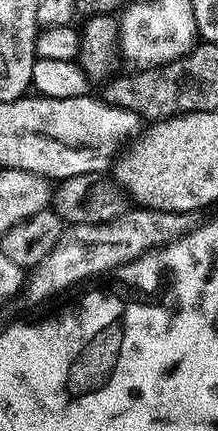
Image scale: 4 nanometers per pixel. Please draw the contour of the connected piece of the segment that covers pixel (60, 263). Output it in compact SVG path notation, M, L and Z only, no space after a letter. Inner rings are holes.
M134 206L103 224L71 224L63 231L60 242L52 246L49 254L29 269L24 280L26 300L30 304L42 304L50 294L62 292L81 280L90 280L101 272L113 273L129 260L140 258L145 252L165 248L173 240L178 240L197 228L199 223L200 216L197 212L165 212Z

